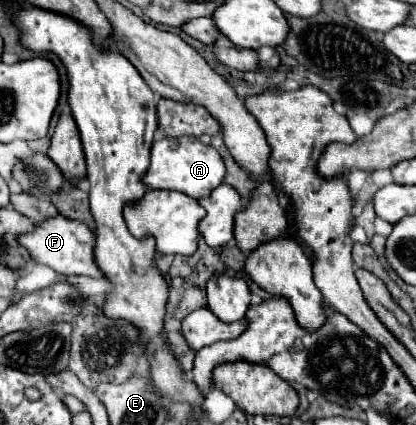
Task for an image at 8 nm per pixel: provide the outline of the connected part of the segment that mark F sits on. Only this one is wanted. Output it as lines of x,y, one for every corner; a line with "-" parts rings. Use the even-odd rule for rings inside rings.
55,215
53,219
43,219
39,225
35,225
31,233
19,235
17,241
21,243
21,247
27,249
35,263
43,263
61,275
89,275
95,279
103,279
101,271
93,261
93,239
95,235
87,229
87,225
77,223
73,219
65,219
63,215

